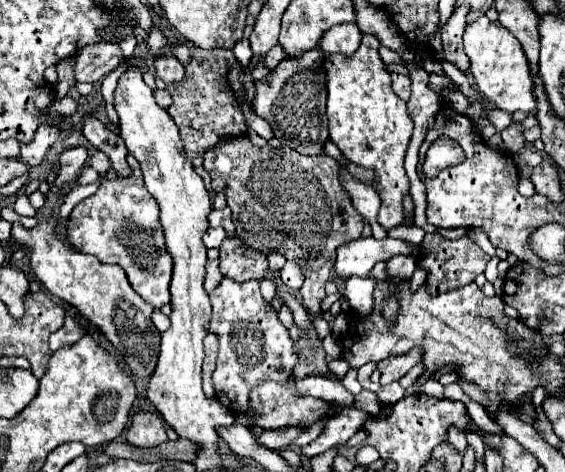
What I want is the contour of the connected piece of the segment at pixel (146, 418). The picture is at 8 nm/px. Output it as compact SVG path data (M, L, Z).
M137 412L133 414L131 426L127 428L127 442L137 448L155 448L163 444L167 438L163 420L153 412Z

